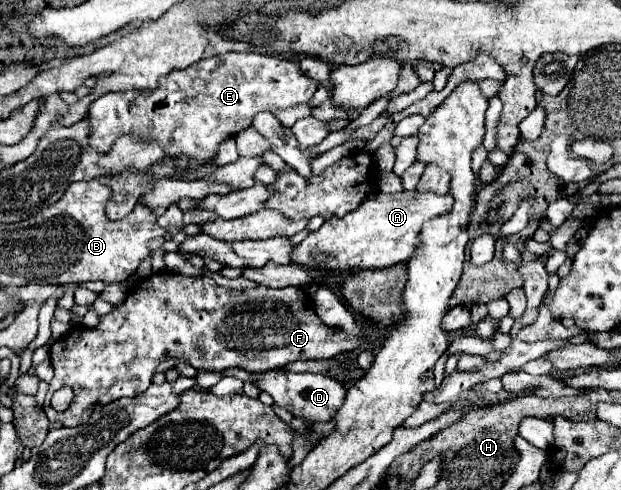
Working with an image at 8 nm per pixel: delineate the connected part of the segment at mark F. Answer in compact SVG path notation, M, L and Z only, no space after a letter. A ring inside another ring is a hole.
M175 272L151 274L151 276L143 278L143 280L139 280L139 282L135 284L135 288L129 292L127 300L125 300L123 304L115 306L111 314L103 316L95 328L89 330L89 328L77 326L77 328L69 330L61 340L53 342L53 346L51 346L49 352L51 352L51 366L53 366L53 370L55 370L55 376L53 376L51 384L49 384L47 400L45 400L45 404L43 404L45 416L47 416L51 422L61 422L63 426L79 426L81 422L85 422L85 420L91 416L95 404L109 404L111 400L117 400L117 398L123 398L123 396L135 397L137 394L145 392L145 390L151 386L153 374L157 374L157 372L167 372L167 370L171 370L177 362L187 362L187 364L191 364L193 368L203 368L203 370L211 370L211 372L221 372L221 370L227 370L227 368L233 368L233 366L243 368L243 370L247 370L247 372L265 372L265 370L273 370L273 368L283 368L283 366L287 366L287 364L291 364L291 362L297 362L297 360L325 360L325 358L333 358L333 356L343 354L343 352L353 352L353 350L357 350L357 348L361 346L361 340L359 340L355 334L349 334L349 332L345 332L343 328L335 328L335 326L332 328L331 326L327 326L327 324L323 324L323 322L319 320L319 316L315 314L315 310L311 308L311 300L309 300L307 292L301 290L301 288L285 286L285 288L275 290L275 288L267 288L267 286L257 286L257 288L247 288L247 290L223 290L223 288L219 288L217 284L211 284L211 290L209 290L209 282L211 282L211 280L207 280L207 278L181 276L181 274L175 274ZM63 386L73 388L75 398L73 398L71 406L69 406L65 412L57 412L57 410L51 408L51 396L53 396L55 390L59 390L59 388L63 388Z

